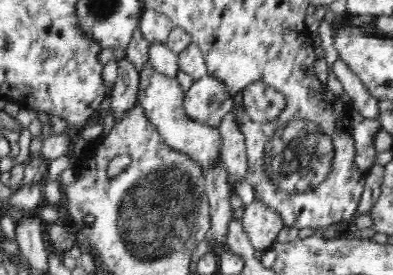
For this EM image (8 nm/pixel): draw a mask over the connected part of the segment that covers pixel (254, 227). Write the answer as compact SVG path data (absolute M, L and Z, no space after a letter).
M257 199L244 209L241 222L252 247L259 254L271 249L285 226L281 217Z

